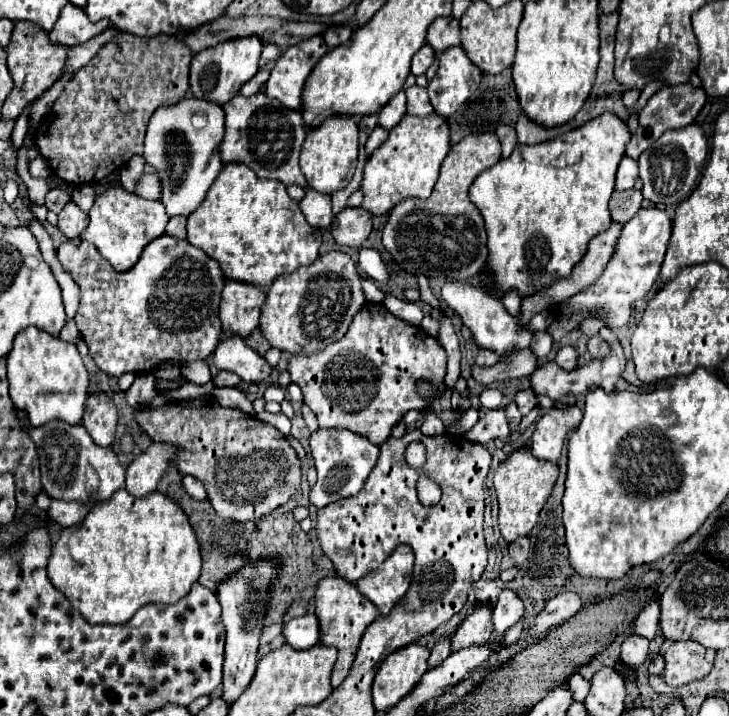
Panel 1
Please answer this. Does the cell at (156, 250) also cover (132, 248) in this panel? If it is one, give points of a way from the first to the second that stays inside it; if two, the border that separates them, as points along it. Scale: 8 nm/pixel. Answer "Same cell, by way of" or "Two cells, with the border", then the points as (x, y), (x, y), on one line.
Two cells, with the border (81, 239), (94, 244), (98, 252), (108, 260), (114, 270), (127, 272), (138, 262), (144, 248), (152, 240), (157, 240), (165, 233)

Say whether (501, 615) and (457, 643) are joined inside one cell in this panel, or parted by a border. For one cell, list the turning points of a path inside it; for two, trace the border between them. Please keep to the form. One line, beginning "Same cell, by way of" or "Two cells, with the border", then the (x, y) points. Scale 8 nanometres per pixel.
Two cells, with the border (487, 644), (492, 629), (491, 611), (493, 610), (493, 607)

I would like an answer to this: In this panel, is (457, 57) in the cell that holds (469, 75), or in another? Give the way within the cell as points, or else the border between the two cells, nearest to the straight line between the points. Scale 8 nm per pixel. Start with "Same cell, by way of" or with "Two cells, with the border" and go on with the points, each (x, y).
Same cell, by way of (463, 66)

